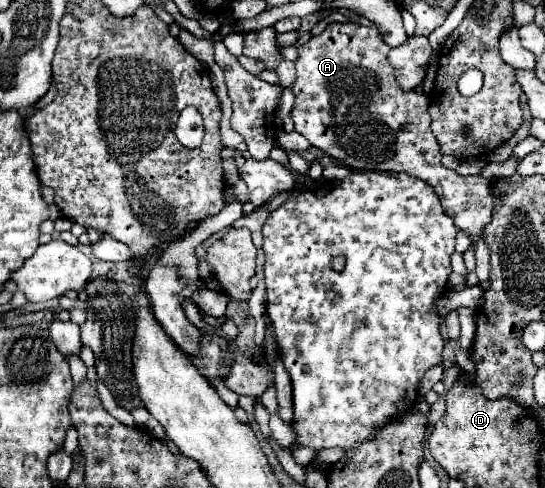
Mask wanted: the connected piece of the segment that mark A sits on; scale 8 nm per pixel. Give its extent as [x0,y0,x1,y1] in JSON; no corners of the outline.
[292,22,492,282]

